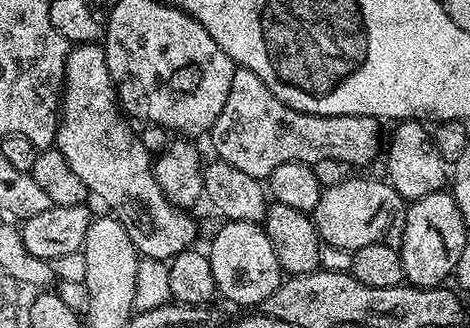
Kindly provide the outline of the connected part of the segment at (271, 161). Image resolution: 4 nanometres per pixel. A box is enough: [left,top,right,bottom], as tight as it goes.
[209,68,381,180]

